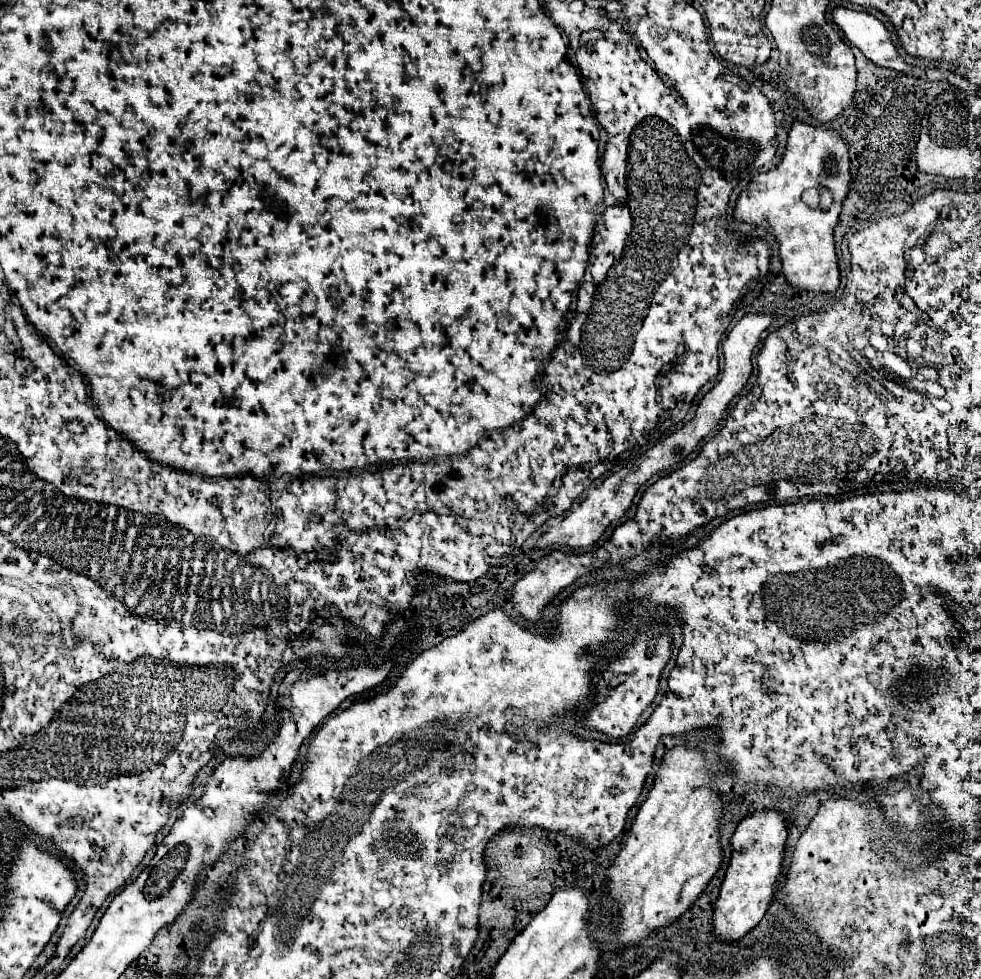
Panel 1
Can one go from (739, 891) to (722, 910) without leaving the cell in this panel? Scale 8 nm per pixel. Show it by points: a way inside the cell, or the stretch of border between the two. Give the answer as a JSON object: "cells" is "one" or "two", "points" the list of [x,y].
{"cells":"one","points":[[730,901]]}

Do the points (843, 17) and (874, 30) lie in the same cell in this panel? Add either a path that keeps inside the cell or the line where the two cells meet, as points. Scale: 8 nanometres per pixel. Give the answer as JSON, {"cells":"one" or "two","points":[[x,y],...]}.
{"cells":"one","points":[[859,28]]}

